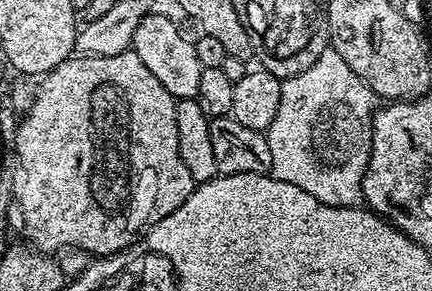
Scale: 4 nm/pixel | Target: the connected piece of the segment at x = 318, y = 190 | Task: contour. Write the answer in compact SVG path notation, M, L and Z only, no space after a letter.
M328 48L304 72L283 81L280 112L265 131L272 152L270 174L304 188L320 204L352 206L362 198L362 181L370 159L370 127L376 95L348 68L344 56Z

